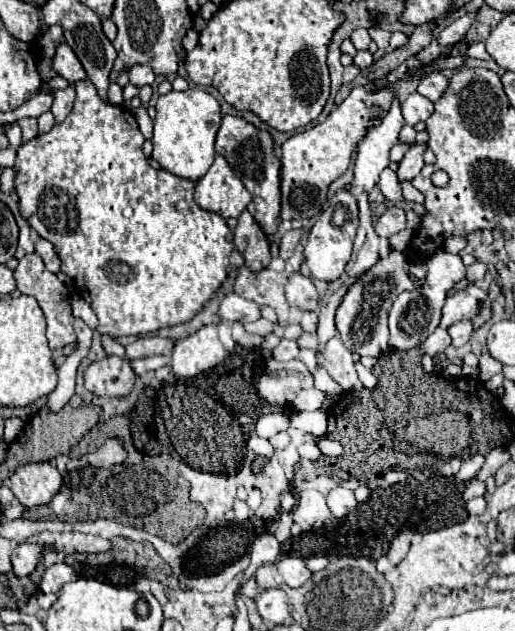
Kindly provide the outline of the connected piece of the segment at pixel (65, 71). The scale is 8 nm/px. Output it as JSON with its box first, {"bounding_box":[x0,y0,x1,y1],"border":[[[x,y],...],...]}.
{"bounding_box":[53,43,87,83],"border":[[[59,43],[59,45],[57,45],[55,57],[53,57],[53,69],[55,69],[63,79],[67,79],[69,83],[75,83],[75,81],[81,81],[81,79],[87,77],[83,65],[79,63],[79,59],[75,57],[73,49],[71,49],[67,43]]]}

